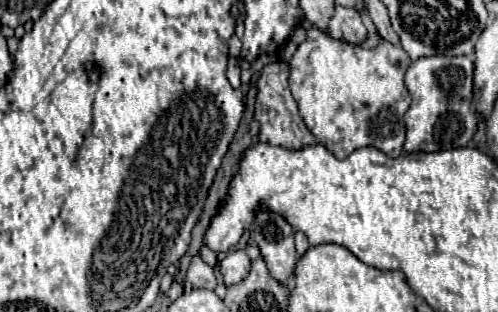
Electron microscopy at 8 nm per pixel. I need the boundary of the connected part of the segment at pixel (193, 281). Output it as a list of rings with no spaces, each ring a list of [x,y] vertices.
[[[200,255],[192,257],[188,275],[186,275],[186,289],[196,289],[196,287],[204,287],[204,289],[214,289],[216,287],[216,275],[214,269],[210,265],[206,265]]]

